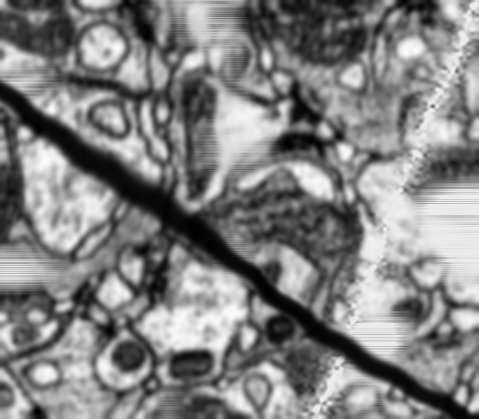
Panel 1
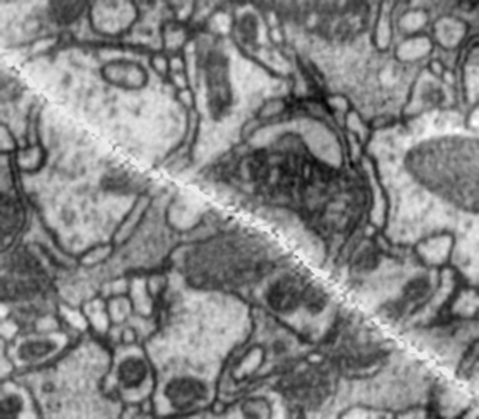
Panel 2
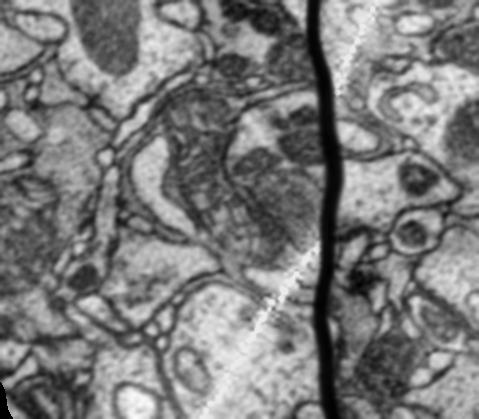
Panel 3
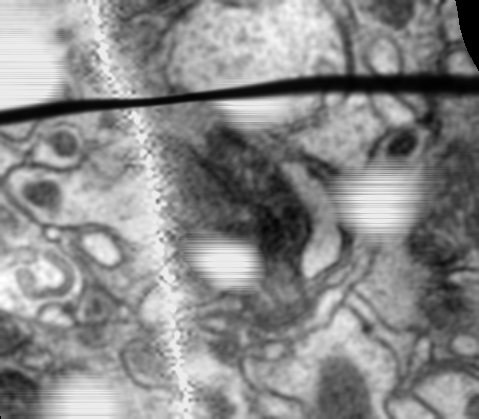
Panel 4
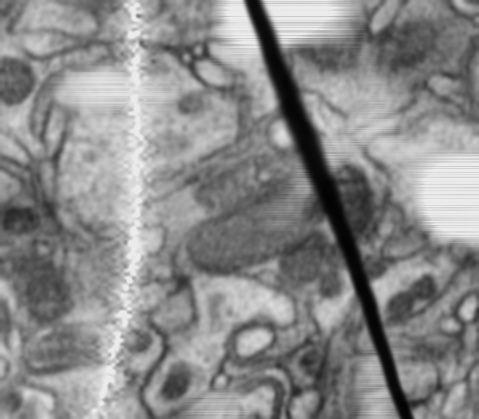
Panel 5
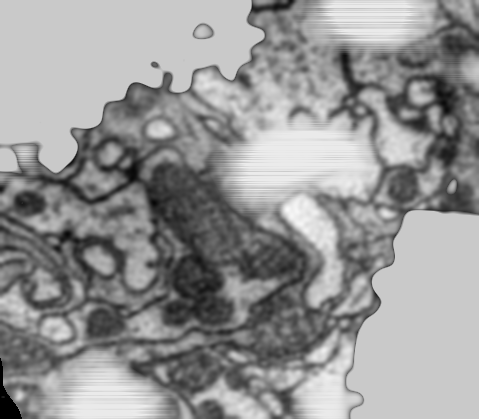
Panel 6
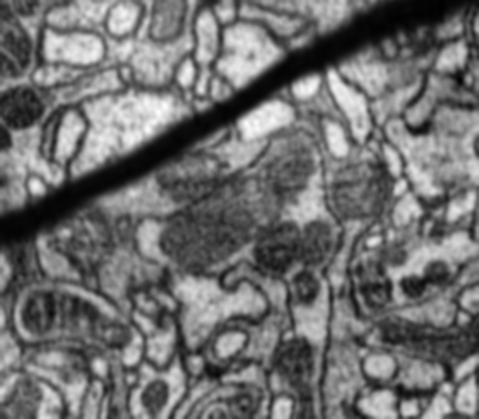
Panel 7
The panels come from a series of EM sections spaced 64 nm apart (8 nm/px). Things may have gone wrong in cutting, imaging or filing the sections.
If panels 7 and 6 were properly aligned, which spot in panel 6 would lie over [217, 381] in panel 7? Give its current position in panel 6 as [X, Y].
[59, 259]

